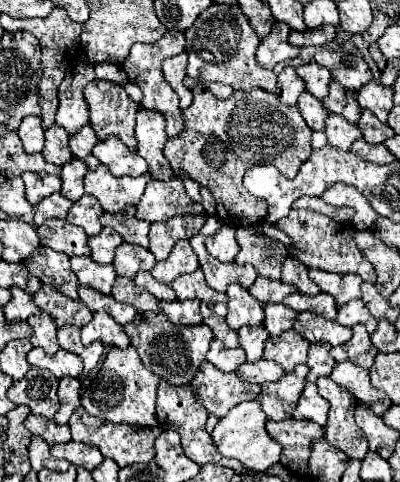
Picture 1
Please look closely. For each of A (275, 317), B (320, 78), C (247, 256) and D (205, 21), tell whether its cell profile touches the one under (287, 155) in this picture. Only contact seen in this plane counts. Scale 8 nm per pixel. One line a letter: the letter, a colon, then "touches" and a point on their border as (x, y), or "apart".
A: apart
B: apart
C: touches (243, 226)
D: touches (255, 87)

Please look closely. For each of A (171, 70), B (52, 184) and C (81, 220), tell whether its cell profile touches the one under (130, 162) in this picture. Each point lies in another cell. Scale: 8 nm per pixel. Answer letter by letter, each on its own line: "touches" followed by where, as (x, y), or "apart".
A: apart
B: apart
C: apart

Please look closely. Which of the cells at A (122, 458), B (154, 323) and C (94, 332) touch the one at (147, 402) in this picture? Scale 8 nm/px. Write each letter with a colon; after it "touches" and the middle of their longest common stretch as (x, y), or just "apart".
A: touches (111, 421)
B: touches (144, 363)
C: touches (120, 347)

